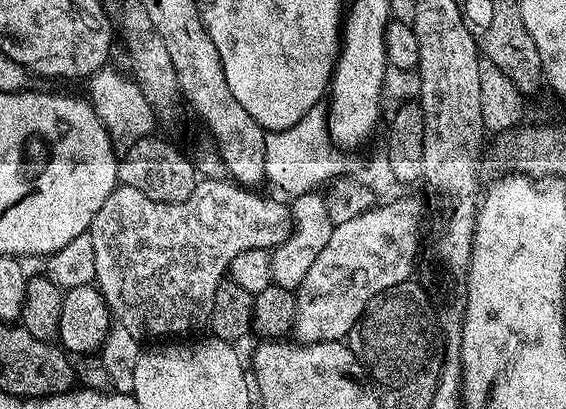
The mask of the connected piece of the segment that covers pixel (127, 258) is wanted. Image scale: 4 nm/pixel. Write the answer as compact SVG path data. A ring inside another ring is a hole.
M201 178L197 182L194 193L186 197L186 201L177 203L163 203L154 201L146 197L146 193L138 193L138 189L130 189L123 185L118 185L106 197L102 209L94 217L90 228L90 234L94 241L94 269L96 270L95 286L100 288L100 294L103 295L108 310L115 322L121 327L130 329L130 333L137 337L144 335L172 335L168 337L184 337L187 331L192 331L195 327L209 326L212 310L214 309L214 293L218 293L218 285L229 274L234 257L246 249L262 249L271 252L273 248L279 247L287 241L288 236L293 229L292 208L287 202L279 203L276 199L262 199L255 190L245 189L235 182L223 179Z

